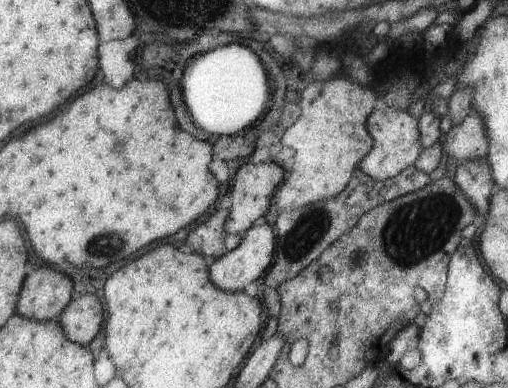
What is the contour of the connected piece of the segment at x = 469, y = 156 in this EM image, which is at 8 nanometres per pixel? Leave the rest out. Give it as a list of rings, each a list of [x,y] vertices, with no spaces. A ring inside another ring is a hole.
[[[474,110],[465,119],[461,120],[442,136],[441,146],[444,153],[450,159],[450,167],[462,164],[468,160],[485,160],[488,152],[488,143],[485,135],[484,123],[482,118]]]

